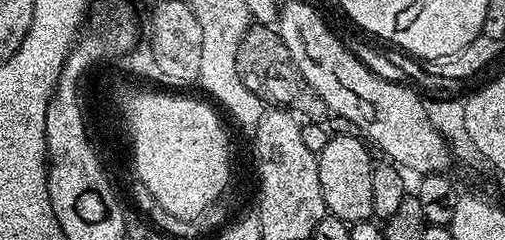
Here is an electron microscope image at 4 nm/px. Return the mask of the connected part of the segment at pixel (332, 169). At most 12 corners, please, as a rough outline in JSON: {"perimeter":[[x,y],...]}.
{"perimeter":[[329,136],[316,158],[325,210],[369,220],[374,160],[359,136]]}

